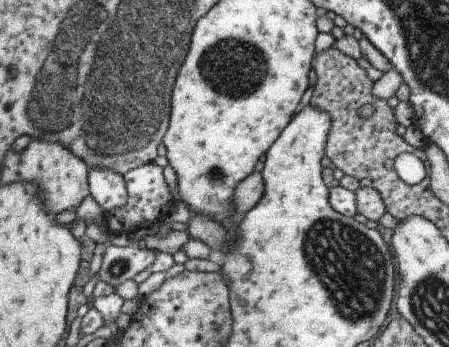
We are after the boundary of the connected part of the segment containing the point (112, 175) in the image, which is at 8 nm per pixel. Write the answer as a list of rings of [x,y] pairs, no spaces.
[[[89,169],[87,174],[88,194],[106,213],[124,205],[127,195],[121,175],[107,169]]]

